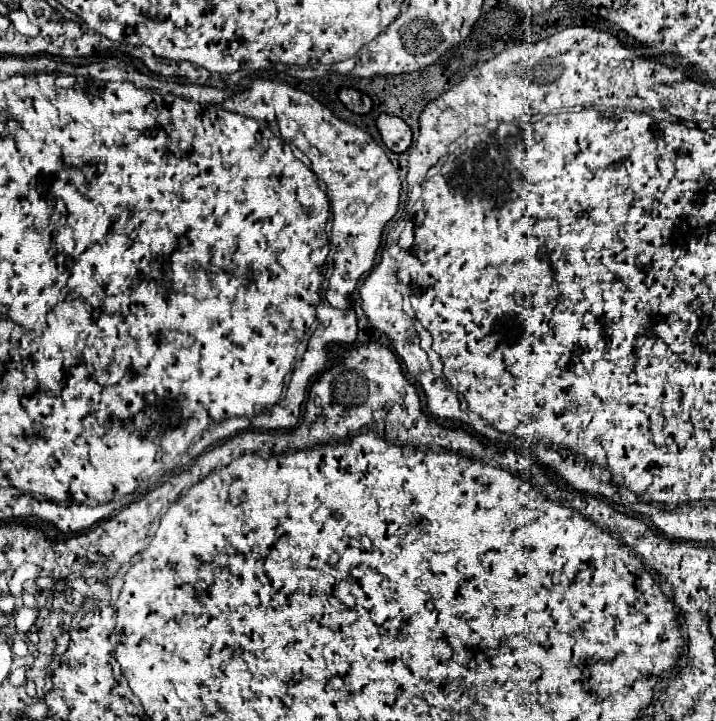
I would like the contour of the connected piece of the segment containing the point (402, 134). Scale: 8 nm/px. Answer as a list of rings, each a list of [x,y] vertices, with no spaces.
[[[380,114],[376,120],[376,126],[382,134],[384,144],[392,152],[400,154],[412,144],[412,130],[408,128],[408,124],[402,118],[392,116],[392,114]]]

